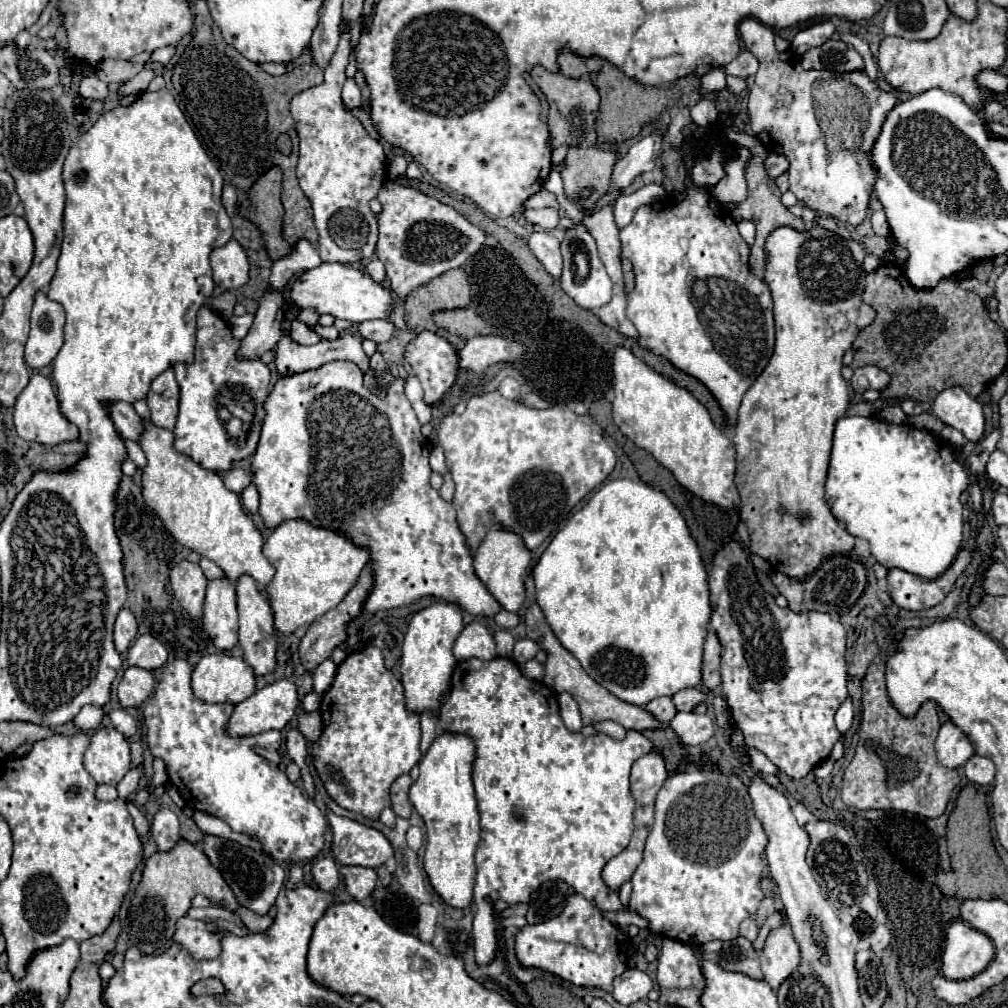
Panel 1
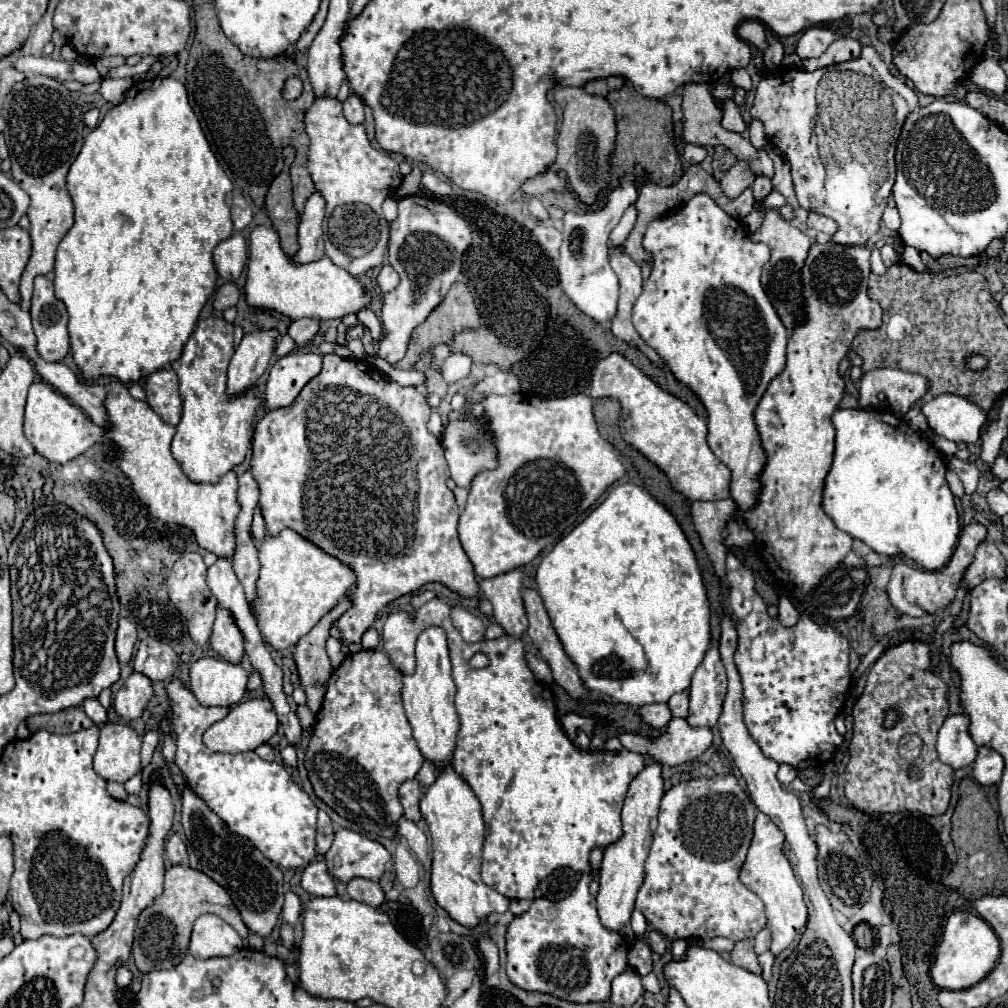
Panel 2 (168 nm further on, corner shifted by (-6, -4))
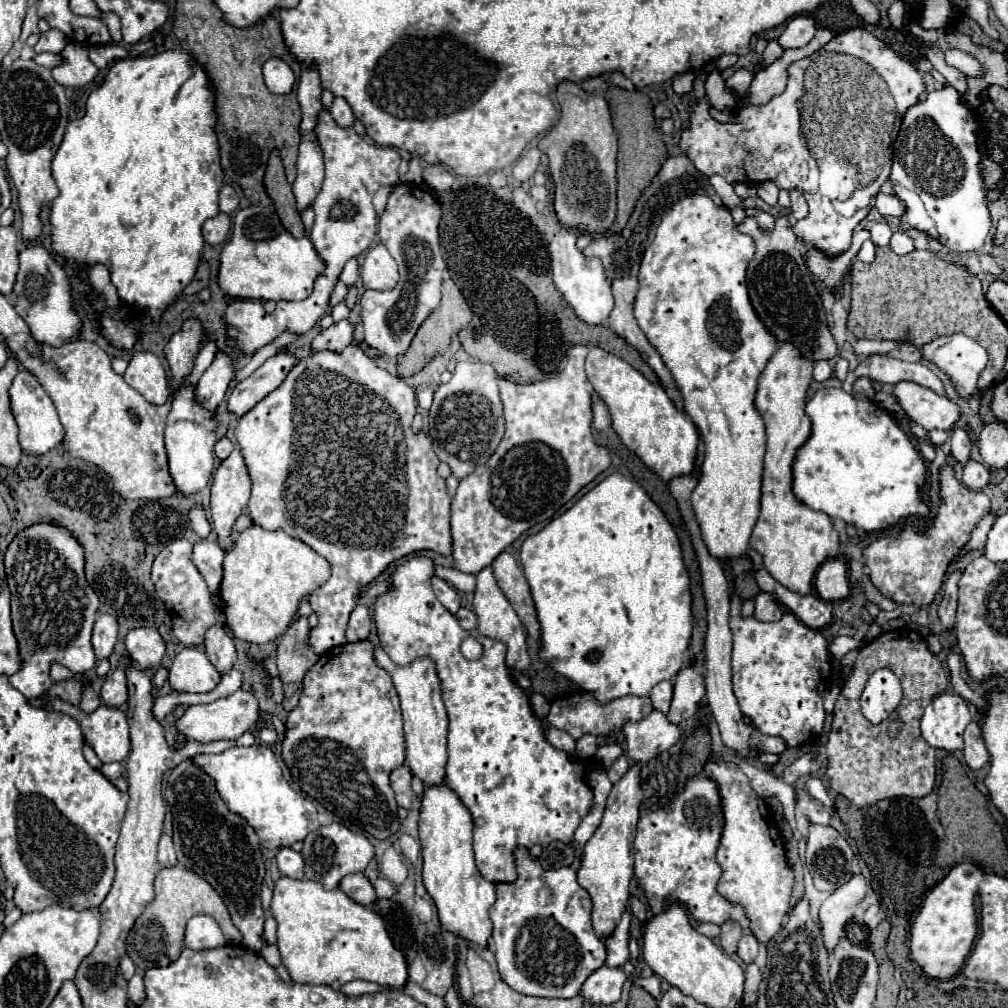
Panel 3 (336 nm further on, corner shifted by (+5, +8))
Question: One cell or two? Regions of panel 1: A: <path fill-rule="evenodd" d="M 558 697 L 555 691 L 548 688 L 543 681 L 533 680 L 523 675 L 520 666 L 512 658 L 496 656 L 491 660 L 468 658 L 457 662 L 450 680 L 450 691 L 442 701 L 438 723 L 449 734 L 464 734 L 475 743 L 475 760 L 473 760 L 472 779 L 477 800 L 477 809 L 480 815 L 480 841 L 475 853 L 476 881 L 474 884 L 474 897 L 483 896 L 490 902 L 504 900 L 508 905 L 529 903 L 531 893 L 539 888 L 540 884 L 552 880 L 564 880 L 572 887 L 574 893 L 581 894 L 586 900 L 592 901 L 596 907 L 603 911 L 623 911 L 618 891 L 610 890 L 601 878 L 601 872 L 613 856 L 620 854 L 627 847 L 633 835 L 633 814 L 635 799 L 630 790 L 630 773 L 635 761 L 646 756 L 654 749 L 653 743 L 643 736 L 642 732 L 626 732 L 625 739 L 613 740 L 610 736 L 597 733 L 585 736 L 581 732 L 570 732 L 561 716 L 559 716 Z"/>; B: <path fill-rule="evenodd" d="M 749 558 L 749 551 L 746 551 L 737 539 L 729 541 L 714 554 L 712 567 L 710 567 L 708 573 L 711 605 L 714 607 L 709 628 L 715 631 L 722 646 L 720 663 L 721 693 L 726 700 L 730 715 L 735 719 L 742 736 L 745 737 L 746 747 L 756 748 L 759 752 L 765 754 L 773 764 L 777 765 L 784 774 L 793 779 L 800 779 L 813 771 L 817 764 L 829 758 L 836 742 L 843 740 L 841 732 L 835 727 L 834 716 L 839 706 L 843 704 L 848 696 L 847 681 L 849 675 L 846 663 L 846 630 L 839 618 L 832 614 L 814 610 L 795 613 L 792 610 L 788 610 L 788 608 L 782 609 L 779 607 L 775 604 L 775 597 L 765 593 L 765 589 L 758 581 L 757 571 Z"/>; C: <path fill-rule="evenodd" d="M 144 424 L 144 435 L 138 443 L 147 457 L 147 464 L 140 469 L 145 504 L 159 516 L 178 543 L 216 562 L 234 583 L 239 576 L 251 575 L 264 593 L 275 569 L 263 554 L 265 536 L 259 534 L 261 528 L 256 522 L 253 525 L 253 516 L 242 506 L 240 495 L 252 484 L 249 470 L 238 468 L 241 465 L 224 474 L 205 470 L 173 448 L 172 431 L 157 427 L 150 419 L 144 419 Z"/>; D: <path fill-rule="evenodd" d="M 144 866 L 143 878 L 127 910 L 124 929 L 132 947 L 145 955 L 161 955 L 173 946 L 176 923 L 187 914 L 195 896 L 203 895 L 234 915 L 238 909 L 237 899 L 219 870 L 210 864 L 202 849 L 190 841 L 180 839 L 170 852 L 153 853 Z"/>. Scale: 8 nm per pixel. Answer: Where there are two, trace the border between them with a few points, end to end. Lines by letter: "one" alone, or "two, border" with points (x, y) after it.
A: one
B: one
C: two, border (223, 474), (221, 477), (222, 482), (239, 495)
D: one

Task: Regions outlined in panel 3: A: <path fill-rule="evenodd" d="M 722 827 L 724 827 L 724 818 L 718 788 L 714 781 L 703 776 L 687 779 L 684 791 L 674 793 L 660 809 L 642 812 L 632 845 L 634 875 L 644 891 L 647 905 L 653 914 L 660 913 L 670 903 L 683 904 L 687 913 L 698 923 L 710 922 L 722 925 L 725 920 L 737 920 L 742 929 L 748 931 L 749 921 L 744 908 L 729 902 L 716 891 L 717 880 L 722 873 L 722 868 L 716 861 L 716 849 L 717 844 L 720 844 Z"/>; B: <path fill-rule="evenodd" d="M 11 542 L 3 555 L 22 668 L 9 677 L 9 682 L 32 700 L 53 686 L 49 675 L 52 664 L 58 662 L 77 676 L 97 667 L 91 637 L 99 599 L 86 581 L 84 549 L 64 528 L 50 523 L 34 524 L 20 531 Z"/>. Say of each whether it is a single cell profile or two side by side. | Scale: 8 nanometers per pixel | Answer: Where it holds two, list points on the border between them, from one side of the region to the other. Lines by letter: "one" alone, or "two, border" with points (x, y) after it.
A: one
B: one

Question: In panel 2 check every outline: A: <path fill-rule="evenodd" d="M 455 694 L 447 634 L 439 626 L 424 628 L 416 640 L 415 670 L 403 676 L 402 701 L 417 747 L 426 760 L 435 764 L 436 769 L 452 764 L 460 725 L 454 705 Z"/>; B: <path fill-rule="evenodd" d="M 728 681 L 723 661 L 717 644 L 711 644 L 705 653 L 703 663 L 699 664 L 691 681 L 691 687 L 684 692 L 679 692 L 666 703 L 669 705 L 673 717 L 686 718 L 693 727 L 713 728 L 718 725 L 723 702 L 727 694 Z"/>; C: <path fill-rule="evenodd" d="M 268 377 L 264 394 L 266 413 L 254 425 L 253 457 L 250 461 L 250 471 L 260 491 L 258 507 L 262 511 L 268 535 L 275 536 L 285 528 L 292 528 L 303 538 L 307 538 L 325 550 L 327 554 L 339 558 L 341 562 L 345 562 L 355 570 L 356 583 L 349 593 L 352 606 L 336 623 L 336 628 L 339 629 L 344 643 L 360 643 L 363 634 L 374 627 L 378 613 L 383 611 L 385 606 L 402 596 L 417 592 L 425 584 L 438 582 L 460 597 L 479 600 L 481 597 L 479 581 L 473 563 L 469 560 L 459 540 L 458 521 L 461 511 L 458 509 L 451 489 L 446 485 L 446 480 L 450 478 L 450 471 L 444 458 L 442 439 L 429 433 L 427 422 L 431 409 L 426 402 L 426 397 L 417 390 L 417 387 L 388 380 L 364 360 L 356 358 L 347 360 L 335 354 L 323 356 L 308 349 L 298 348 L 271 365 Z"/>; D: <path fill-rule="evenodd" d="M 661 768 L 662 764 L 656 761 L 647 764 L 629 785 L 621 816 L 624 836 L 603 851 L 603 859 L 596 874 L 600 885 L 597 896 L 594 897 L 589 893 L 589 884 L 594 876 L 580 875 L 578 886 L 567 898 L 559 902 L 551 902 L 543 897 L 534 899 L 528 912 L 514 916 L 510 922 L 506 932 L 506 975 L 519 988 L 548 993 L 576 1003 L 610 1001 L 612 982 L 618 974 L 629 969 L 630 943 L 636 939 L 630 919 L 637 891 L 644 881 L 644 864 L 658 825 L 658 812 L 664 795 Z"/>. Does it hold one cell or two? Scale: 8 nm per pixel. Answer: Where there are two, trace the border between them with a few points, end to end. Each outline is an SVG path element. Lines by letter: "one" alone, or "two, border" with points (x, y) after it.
A: one
B: two, border (688, 690), (688, 713), (686, 717)
C: two, border (324, 356), (321, 360), (320, 370), (287, 406), (266, 410)
D: two, border (596, 897), (599, 921), (606, 927), (617, 931), (630, 942)

